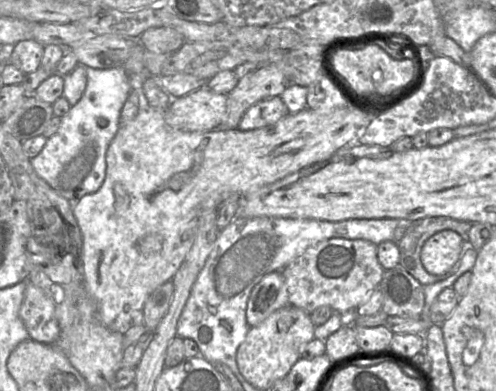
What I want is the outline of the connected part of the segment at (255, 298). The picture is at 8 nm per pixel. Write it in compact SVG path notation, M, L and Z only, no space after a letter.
M281 271L266 274L252 289L246 308L246 322L257 326L274 311L288 306L289 296Z

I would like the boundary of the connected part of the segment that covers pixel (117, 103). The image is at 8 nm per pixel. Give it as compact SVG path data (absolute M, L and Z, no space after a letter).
M86 67L87 85L81 99L65 114L58 131L48 138L42 151L31 159L36 174L72 203L95 193L106 177L106 153L120 127L121 110L133 88L142 91L148 72L128 75L123 67Z

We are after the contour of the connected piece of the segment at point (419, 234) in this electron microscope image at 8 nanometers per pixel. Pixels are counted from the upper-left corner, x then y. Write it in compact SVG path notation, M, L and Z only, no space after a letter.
M427 217L413 221L404 237L397 243L400 251L399 265L411 274L422 286L444 280L449 274L432 275L422 266L420 253L428 238L442 230L453 230L467 236L472 224L449 217Z

